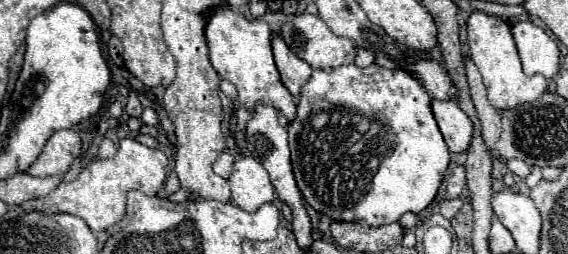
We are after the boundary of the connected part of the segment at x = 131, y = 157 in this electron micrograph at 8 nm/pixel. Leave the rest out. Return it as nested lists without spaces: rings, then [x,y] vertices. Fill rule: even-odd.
[[[123,139],[115,157],[97,159],[87,163],[87,167],[69,183],[61,183],[55,191],[45,197],[31,199],[21,207],[25,211],[41,211],[47,215],[69,213],[81,217],[91,231],[103,231],[121,221],[125,213],[125,195],[129,189],[139,189],[147,195],[157,195],[167,177],[167,155],[161,149],[149,149],[135,139]]]

